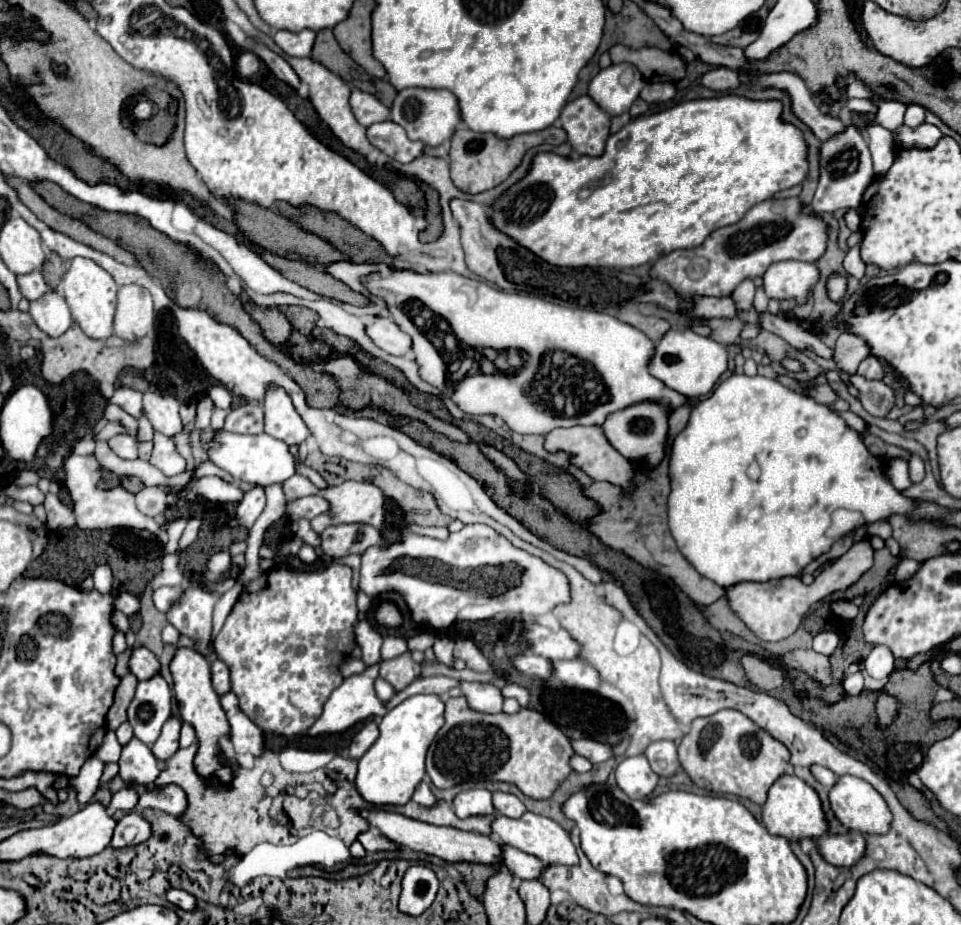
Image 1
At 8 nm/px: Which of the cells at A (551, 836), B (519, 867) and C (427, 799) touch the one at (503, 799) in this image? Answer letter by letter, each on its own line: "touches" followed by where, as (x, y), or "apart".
A: touches (513, 817)
B: apart
C: apart

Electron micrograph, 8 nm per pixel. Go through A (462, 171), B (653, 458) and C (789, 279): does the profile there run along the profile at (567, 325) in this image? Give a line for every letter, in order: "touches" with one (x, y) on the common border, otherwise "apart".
A: apart
B: touches (635, 403)
C: apart

